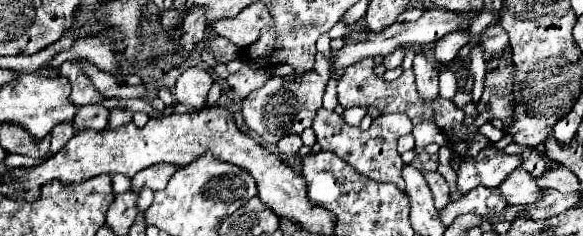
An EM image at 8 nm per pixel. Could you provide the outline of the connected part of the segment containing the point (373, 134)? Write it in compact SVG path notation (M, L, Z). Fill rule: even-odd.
M319 108L311 128L317 136L317 144L321 146L321 150L337 154L341 160L345 160L347 164L351 164L355 170L359 170L361 174L365 174L371 180L393 182L397 188L405 190L405 184L401 184L401 164L403 164L403 160L397 152L397 140L413 130L411 120L405 114L383 114L383 116L373 120L369 130L361 132L359 128L347 126L341 120L339 114L329 112L325 108Z

